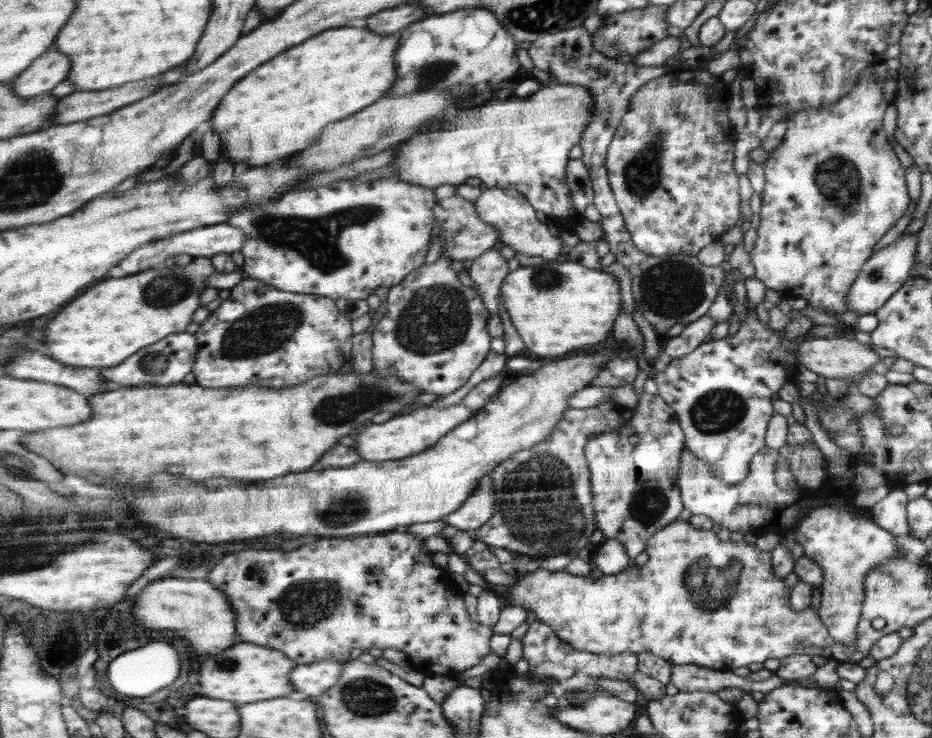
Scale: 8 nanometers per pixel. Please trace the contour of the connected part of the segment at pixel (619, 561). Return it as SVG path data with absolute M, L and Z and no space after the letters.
M604 539L591 560L604 575L622 572L632 562L629 553L626 552L625 543L620 543L616 539Z

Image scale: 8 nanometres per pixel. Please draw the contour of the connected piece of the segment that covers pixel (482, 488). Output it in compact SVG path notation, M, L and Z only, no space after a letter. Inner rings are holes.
M490 475L484 476L477 484L477 490L470 494L458 511L442 519L450 526L473 533L492 518L494 512L494 486Z

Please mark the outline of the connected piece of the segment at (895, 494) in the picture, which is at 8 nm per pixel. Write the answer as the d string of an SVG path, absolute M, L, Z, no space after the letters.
M890 489L890 493L869 508L869 516L880 528L894 535L909 536L908 500L902 489Z

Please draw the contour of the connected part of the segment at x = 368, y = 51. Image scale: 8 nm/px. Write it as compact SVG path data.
M338 27L336 29L329 29L328 31L322 31L316 36L306 40L302 44L298 44L298 47L290 48L286 51L286 56L278 56L278 60L270 60L270 64L262 64L262 68L258 68L258 72L254 72L254 76L246 75L246 80L240 80L236 87L230 91L228 96L225 96L225 100L222 100L220 108L217 112L214 112L214 118L212 118L212 128L219 134L221 140L221 155L228 155L232 162L246 162L246 164L268 164L276 158L284 158L292 152L300 152L304 148L308 148L314 138L318 138L318 134L322 132L324 126L328 126L332 120L342 120L346 116L352 116L356 112L360 112L362 108L370 106L372 102L380 100L382 96L386 96L393 88L392 84L396 82L396 62L394 62L394 54L396 54L396 48L400 46L399 32L396 33L376 33L372 29L366 29L366 27Z

